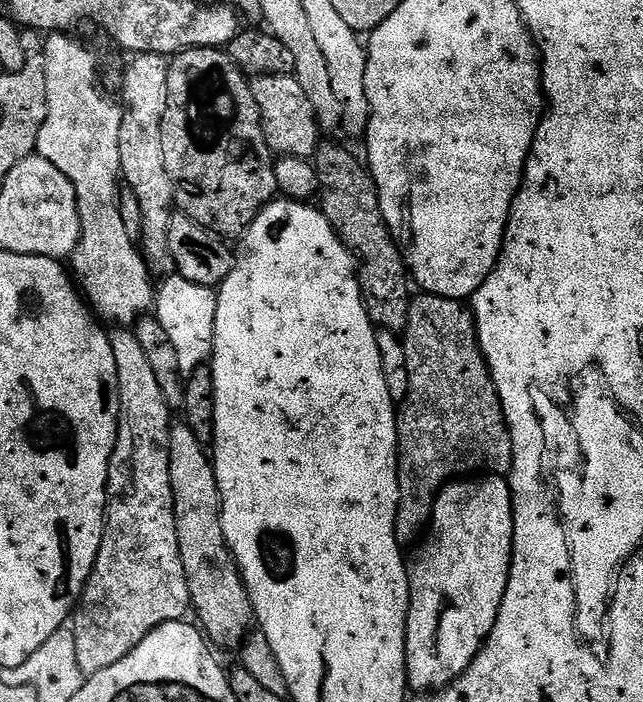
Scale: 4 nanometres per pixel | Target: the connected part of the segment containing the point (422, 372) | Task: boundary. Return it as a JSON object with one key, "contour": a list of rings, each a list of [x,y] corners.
{"contour":[[[417,295],[408,307],[408,321],[402,339],[410,386],[396,418],[396,438],[400,449],[396,541],[408,546],[415,545],[429,527],[436,495],[445,484],[473,474],[507,477],[512,471],[514,450],[500,395],[476,337],[476,319],[472,317],[472,309],[467,303],[441,296]]]}

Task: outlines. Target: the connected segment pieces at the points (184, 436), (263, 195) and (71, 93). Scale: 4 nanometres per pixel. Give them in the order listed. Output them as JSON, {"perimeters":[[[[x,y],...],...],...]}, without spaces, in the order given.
{"perimeters":[[[[183,422],[173,423],[170,434],[170,486],[176,511],[178,550],[182,554],[182,566],[186,570],[186,582],[190,586],[192,608],[194,616],[195,612],[197,616],[195,619],[205,637],[213,645],[221,644],[224,648],[232,648],[235,644],[243,645],[254,624],[252,599],[248,597],[244,579],[240,576],[240,568],[236,565],[234,554],[228,549],[228,543],[222,530],[220,491],[216,481],[214,461],[202,446],[202,442],[198,442],[198,438],[194,438],[194,430],[190,430],[190,426]]],[[[188,48],[171,57],[166,114],[162,118],[162,154],[166,154],[166,174],[170,174],[175,207],[221,238],[243,237],[263,208],[277,199],[276,160],[266,142],[258,102],[254,102],[249,77],[241,72],[227,51]]],[[[52,34],[43,41],[46,58],[46,122],[38,134],[36,152],[48,160],[70,182],[76,191],[76,201],[80,211],[80,240],[70,257],[70,272],[79,291],[86,297],[93,313],[101,321],[113,320],[116,326],[132,326],[154,308],[157,289],[152,288],[153,273],[148,267],[143,251],[132,241],[132,232],[124,221],[124,212],[120,209],[120,188],[122,192],[122,150],[120,149],[120,131],[122,130],[123,107],[116,104],[104,93],[100,85],[100,72],[96,69],[96,60],[68,34]]]]}

